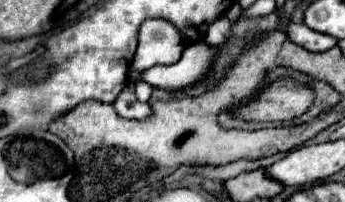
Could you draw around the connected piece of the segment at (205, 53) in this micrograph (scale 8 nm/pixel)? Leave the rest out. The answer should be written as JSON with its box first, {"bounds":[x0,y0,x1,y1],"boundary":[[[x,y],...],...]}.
{"bounds":[140,42,214,90],"boundary":[[[204,42],[190,44],[176,64],[148,68],[140,74],[140,80],[148,82],[150,86],[158,86],[166,90],[184,88],[184,86],[194,84],[206,74],[206,68],[212,62],[212,58],[214,58],[212,46]]]}

